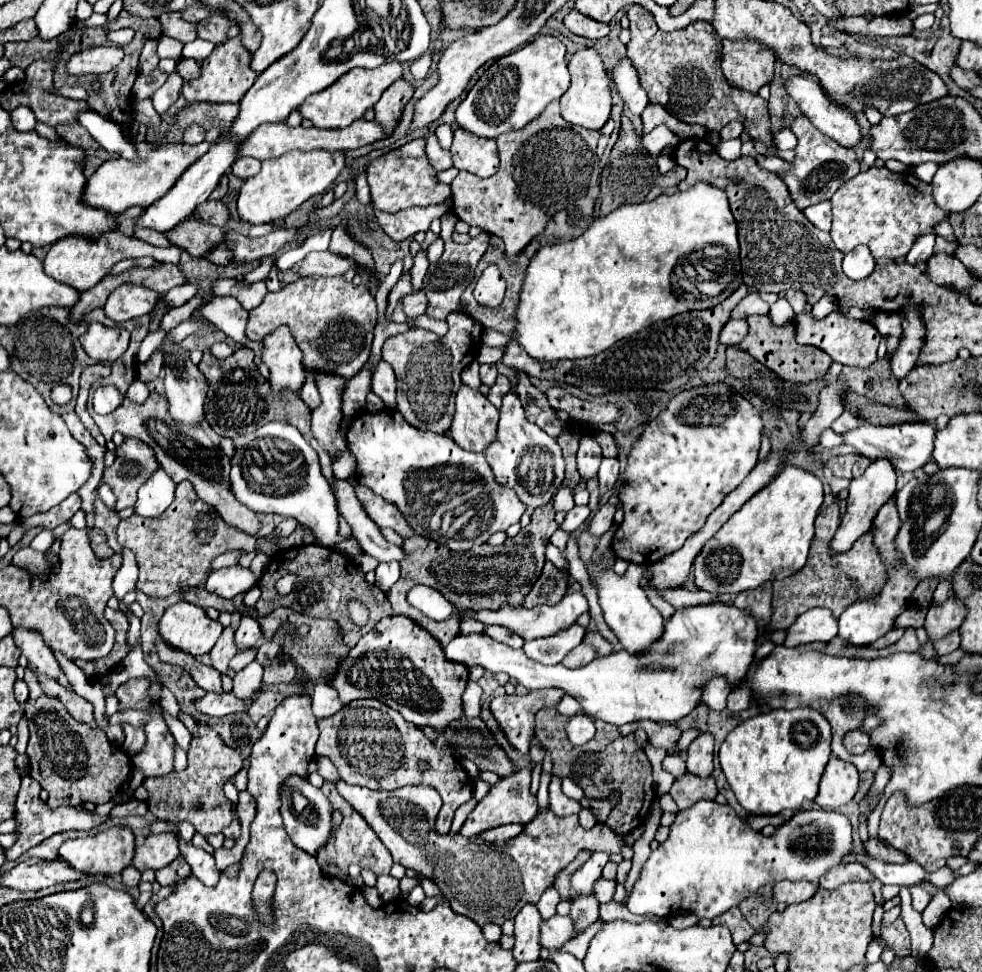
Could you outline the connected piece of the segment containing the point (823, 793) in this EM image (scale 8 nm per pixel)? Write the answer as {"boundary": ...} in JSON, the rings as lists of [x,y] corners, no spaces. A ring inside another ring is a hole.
{"boundary":[[[830,756],[830,762],[820,782],[820,792],[814,798],[814,802],[824,810],[840,808],[854,798],[856,790],[858,790],[858,770],[852,764],[838,760],[836,756]]]}

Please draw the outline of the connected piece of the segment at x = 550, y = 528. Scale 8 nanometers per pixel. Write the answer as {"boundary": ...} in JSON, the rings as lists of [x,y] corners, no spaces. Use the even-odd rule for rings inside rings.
{"boundary":[[[544,504],[532,512],[532,522],[522,528],[514,538],[508,538],[500,546],[476,546],[470,552],[454,552],[446,546],[436,544],[434,540],[412,536],[406,538],[402,548],[406,558],[400,562],[402,576],[390,588],[388,600],[394,608],[394,614],[412,614],[414,608],[408,604],[406,594],[416,584],[430,586],[438,590],[456,610],[498,610],[502,604],[520,606],[524,596],[530,592],[532,584],[540,578],[542,566],[546,562],[546,544],[550,536],[556,532],[558,524],[554,522],[552,504]]]}

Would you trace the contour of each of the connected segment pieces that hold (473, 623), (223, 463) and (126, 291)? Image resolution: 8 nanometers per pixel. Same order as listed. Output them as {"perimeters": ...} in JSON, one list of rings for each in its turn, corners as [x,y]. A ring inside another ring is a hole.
{"perimeters":[[[[464,618],[460,624],[460,634],[472,634],[472,632],[484,632],[484,624],[480,624],[474,618]]],[[[150,392],[148,400],[144,404],[136,404],[128,398],[124,398],[122,408],[118,408],[114,414],[108,414],[108,416],[96,414],[92,410],[92,404],[88,401],[87,403],[90,416],[96,420],[98,428],[106,440],[112,440],[114,432],[142,440],[144,444],[148,444],[154,450],[160,466],[168,472],[168,476],[172,480],[192,482],[200,500],[204,500],[212,508],[216,508],[216,512],[220,512],[222,520],[226,520],[228,526],[240,528],[242,532],[252,534],[252,536],[256,536],[260,532],[262,524],[260,524],[258,516],[252,510],[248,510],[246,506],[242,506],[230,492],[230,486],[228,486],[230,458],[224,452],[220,454],[220,448],[212,444],[212,440],[204,434],[202,428],[188,428],[186,424],[176,424],[176,420],[172,420],[172,416],[168,416],[168,402],[164,400],[164,396],[160,396],[158,392]]],[[[124,284],[108,296],[104,304],[104,314],[114,322],[124,322],[130,318],[150,314],[156,300],[158,294],[154,290],[134,286],[134,284]]]]}

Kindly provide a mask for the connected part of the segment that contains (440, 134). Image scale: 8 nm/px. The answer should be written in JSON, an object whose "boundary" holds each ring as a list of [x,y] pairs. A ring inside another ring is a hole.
{"boundary":[[[440,124],[438,128],[436,128],[436,138],[438,138],[438,142],[442,144],[442,148],[446,148],[446,150],[450,149],[453,140],[453,130],[450,126],[446,126],[446,124]]]}

